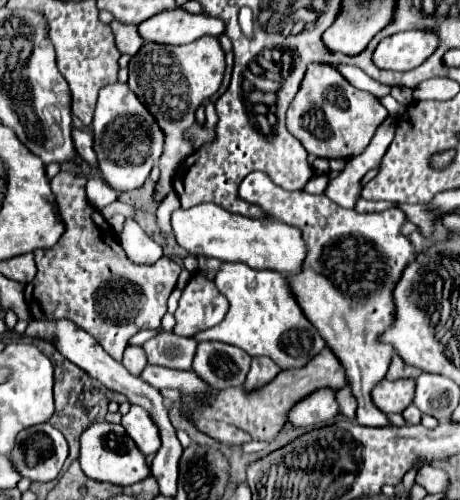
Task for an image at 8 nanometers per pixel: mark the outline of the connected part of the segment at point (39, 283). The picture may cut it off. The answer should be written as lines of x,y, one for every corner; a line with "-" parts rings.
60,172
50,182
58,214
64,222
64,234
54,248
34,252
38,274
27,285
24,297
33,318
68,318
96,338
114,360
122,360
124,348
136,332
160,328
160,320
166,314
166,300
176,286
180,266
166,256
152,266
130,262
102,214
88,204
84,184
86,178
72,172

